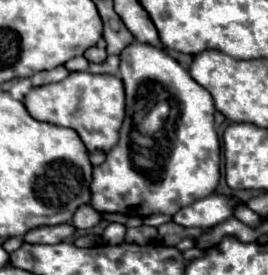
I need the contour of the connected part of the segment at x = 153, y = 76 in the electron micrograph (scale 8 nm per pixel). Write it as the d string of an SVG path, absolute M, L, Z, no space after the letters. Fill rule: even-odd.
M133 42L123 48L119 76L125 84L125 96L127 96L127 116L121 126L121 138L113 150L107 152L107 158L101 166L93 170L93 182L91 182L91 206L105 214L105 212L121 212L127 216L151 216L151 214L169 214L173 216L181 206L189 206L195 200L207 198L213 194L215 186L219 184L219 162L221 162L221 150L219 150L219 138L215 132L215 106L211 94L201 88L189 72L171 58L163 48L157 48L153 44ZM161 100L167 100L171 108L177 108L175 118L169 118L167 130L173 132L173 142L167 142L171 132L161 132L161 136L143 134L141 122L147 116L147 112L157 106Z

